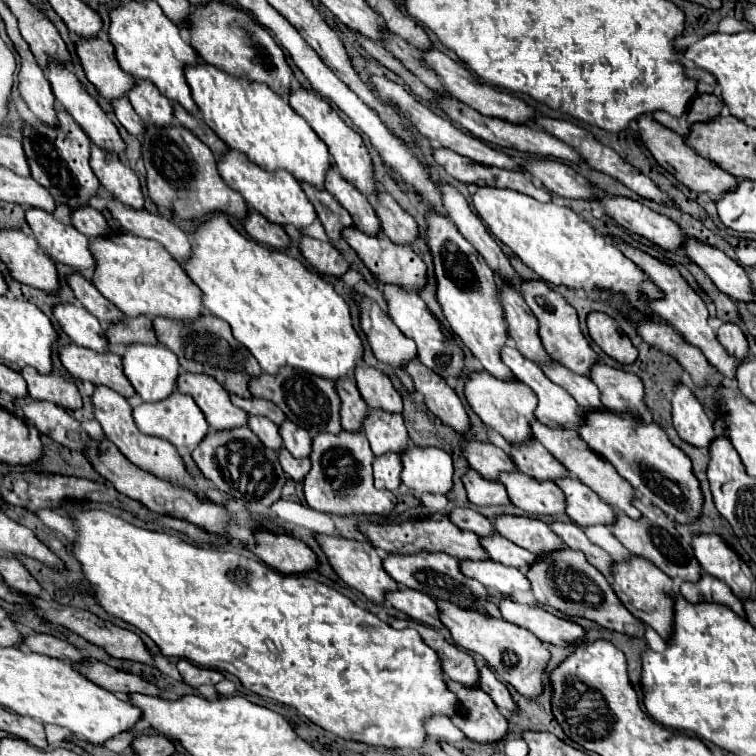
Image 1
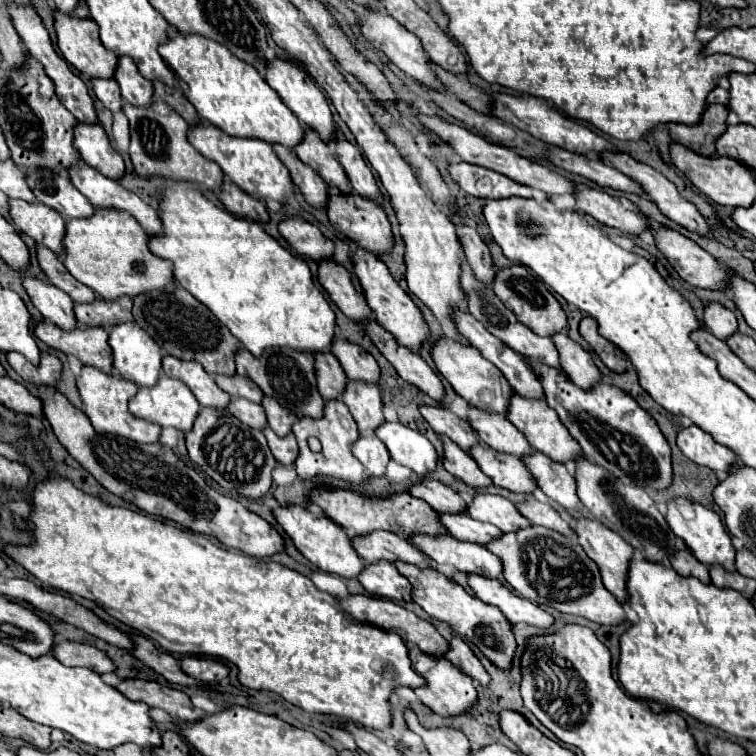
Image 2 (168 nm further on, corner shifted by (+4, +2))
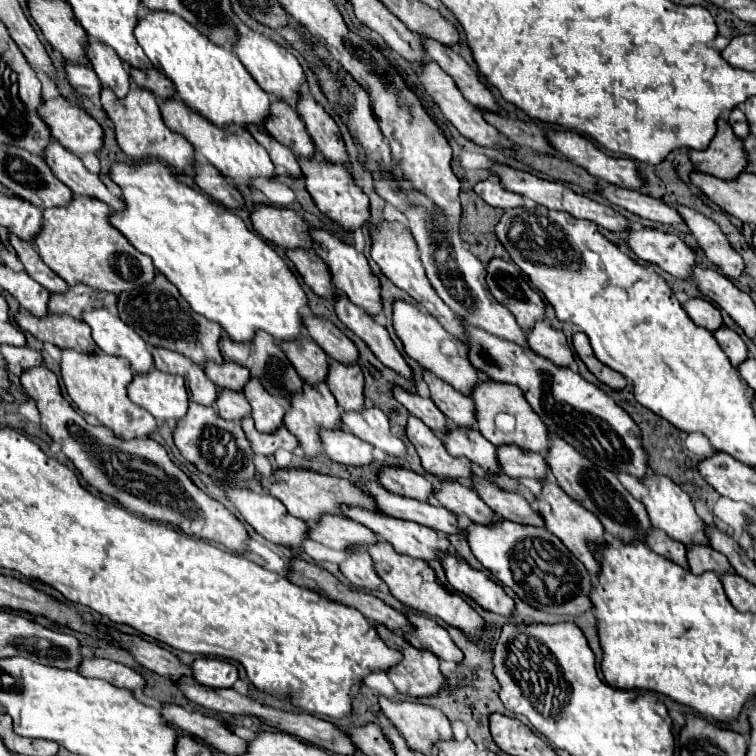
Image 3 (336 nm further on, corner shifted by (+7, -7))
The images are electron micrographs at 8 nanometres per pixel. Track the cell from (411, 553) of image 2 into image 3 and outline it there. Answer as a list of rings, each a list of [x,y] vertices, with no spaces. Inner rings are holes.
[[[320,514],[320,518],[310,524],[308,538],[334,550],[348,550],[352,544],[366,548],[376,542],[374,532],[342,514]]]

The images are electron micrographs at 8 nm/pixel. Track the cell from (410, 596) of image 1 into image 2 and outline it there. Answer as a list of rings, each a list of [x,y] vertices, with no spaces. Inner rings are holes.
[[[379,561],[377,565],[365,565],[359,575],[359,583],[367,589],[367,593],[383,599],[391,599],[397,603],[411,601],[411,583],[399,575],[393,563]]]

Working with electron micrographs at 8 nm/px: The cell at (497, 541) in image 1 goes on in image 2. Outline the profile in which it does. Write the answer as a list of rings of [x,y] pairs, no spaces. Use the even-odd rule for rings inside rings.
[[[461,513],[461,515],[441,515],[443,525],[447,527],[449,535],[453,535],[455,539],[463,539],[467,543],[491,543],[491,539],[501,539],[503,533],[493,527],[491,523],[481,523],[471,519],[469,515]]]

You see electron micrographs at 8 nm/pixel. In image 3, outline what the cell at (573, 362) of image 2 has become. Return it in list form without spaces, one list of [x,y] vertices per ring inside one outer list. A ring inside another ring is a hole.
[[[538,320],[532,326],[532,330],[526,332],[526,336],[528,336],[528,346],[534,352],[538,352],[540,356],[552,360],[558,366],[572,366],[574,364],[572,350],[568,346],[562,330],[556,330],[548,322]]]

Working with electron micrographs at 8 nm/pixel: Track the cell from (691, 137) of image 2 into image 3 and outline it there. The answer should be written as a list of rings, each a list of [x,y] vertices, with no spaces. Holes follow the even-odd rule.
[[[718,120],[718,132],[706,150],[692,150],[690,160],[698,172],[720,180],[738,178],[748,166],[748,152],[732,132],[728,120]]]

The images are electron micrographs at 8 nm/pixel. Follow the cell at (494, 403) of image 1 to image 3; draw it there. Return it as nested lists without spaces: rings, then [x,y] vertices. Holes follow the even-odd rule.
[[[394,300],[392,308],[394,308],[392,310],[394,332],[402,340],[404,352],[410,358],[414,358],[422,368],[434,372],[438,378],[442,378],[444,382],[452,384],[462,394],[472,392],[472,384],[488,380],[488,376],[484,376],[484,372],[476,370],[468,362],[468,348],[466,348],[466,344],[460,344],[460,340],[456,340],[452,334],[448,334],[442,328],[442,324],[438,324],[438,320],[430,312],[418,310],[416,306],[412,306],[408,302],[402,302],[402,300]]]

